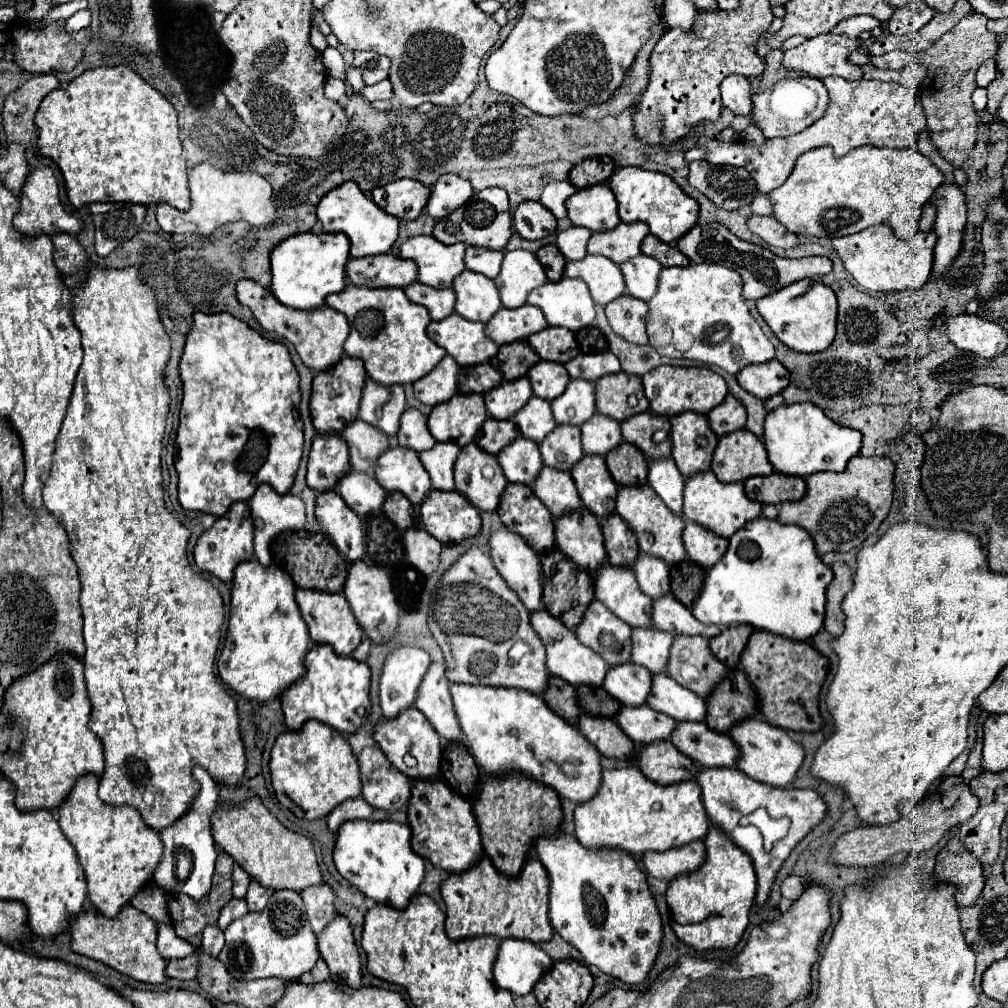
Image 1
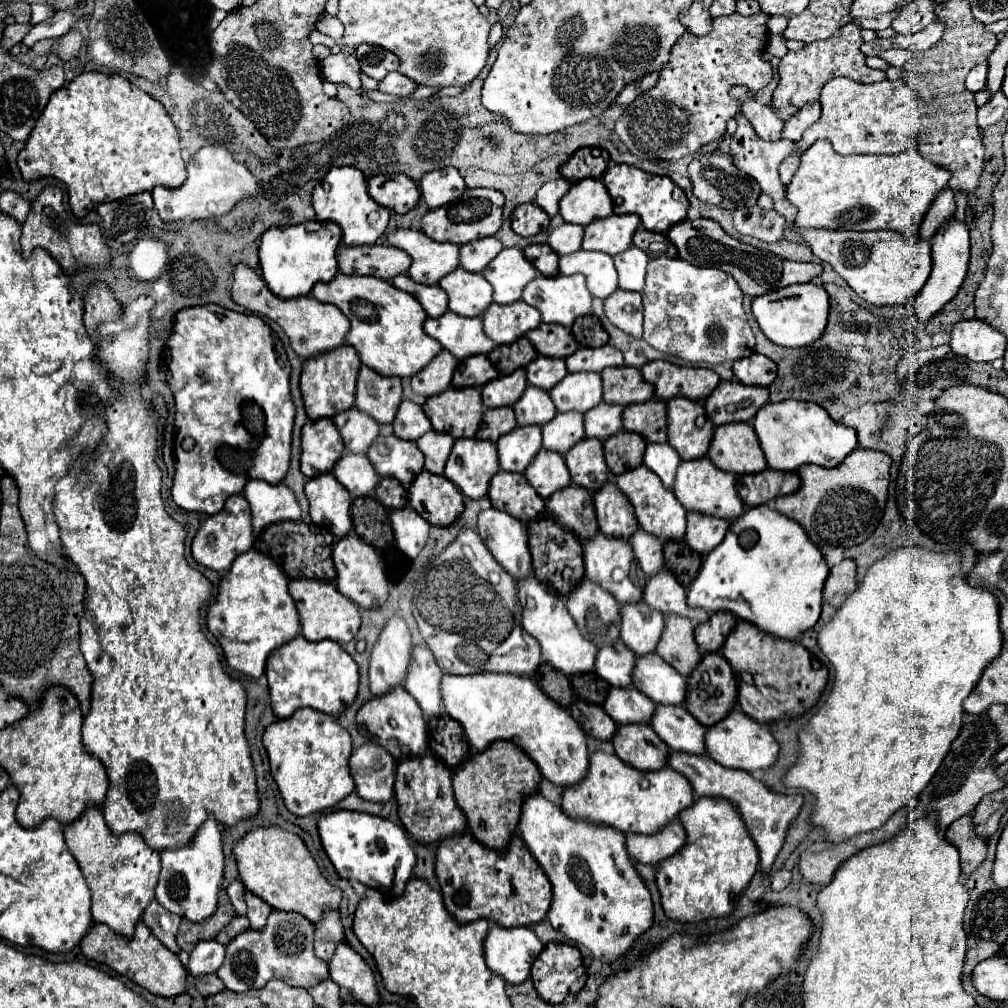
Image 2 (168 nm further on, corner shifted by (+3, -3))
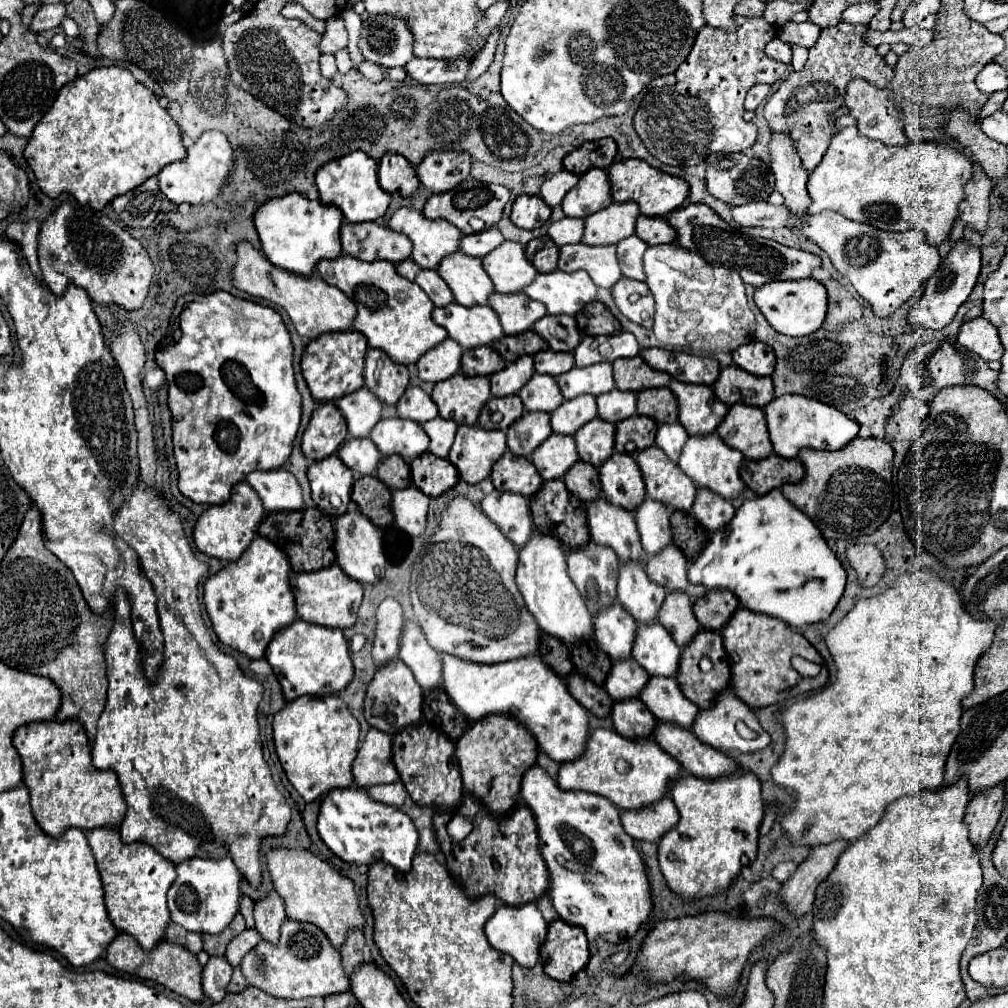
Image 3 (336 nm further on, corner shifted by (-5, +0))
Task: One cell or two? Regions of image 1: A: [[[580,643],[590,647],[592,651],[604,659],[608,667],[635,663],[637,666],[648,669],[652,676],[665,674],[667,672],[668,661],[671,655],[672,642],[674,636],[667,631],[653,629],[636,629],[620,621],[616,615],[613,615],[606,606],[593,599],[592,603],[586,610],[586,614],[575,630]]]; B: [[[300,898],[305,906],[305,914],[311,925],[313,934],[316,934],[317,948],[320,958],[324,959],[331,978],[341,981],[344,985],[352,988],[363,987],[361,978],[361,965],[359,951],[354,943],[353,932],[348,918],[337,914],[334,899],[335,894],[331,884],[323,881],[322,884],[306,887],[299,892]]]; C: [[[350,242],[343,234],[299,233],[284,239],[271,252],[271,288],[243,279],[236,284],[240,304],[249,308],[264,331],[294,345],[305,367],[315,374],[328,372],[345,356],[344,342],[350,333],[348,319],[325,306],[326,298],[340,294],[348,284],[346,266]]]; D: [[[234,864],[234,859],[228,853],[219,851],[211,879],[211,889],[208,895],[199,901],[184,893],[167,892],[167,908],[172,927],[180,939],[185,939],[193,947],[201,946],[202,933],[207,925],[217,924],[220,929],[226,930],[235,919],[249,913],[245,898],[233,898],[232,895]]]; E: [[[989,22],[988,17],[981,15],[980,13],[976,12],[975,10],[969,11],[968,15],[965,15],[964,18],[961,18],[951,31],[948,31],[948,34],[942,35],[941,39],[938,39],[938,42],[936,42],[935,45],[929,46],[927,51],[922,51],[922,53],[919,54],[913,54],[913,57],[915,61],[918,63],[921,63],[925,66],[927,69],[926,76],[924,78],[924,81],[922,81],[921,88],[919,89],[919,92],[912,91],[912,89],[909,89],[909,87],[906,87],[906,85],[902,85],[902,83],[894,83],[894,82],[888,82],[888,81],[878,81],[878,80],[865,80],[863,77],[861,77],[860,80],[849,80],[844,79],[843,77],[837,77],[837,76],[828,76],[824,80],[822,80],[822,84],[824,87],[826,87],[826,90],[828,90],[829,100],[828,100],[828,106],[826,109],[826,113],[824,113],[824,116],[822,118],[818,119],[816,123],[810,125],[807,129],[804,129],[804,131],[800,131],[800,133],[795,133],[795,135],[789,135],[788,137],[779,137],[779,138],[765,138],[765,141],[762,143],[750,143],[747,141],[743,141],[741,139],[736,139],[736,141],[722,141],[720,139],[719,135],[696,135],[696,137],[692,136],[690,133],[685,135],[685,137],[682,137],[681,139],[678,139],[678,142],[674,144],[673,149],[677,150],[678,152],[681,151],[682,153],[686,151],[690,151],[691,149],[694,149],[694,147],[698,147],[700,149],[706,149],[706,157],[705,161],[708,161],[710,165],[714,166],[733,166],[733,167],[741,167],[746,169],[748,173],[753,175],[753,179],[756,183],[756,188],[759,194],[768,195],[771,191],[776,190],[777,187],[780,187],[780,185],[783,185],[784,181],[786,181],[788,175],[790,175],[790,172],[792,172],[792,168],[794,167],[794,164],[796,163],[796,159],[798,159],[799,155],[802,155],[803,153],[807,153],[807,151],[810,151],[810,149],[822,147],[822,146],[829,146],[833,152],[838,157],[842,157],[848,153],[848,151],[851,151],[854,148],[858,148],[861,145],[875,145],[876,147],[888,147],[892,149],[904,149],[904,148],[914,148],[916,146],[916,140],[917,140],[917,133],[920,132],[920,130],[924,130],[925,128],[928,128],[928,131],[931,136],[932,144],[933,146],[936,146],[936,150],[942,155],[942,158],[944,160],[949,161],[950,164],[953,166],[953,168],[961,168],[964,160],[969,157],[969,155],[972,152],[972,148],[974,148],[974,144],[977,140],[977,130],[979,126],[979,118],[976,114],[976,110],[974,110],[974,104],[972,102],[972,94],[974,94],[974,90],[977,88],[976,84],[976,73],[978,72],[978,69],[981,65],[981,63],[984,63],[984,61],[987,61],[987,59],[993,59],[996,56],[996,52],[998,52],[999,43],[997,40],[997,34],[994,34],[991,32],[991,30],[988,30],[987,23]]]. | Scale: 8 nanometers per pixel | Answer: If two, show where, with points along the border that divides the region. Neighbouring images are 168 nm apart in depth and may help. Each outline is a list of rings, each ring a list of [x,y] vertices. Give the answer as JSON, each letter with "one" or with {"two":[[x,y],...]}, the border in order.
{"A":{"two":[[633,628],[631,630],[631,661]]},"B":{"two":[[337,914],[327,924],[316,934]]},"C":{"two":[[271,288],[271,292],[283,304],[292,309],[309,310],[324,306]]},"D":{"two":[[232,898],[220,908],[217,923]]},"E":{"two":[[918,93],[923,110],[927,127]]}}

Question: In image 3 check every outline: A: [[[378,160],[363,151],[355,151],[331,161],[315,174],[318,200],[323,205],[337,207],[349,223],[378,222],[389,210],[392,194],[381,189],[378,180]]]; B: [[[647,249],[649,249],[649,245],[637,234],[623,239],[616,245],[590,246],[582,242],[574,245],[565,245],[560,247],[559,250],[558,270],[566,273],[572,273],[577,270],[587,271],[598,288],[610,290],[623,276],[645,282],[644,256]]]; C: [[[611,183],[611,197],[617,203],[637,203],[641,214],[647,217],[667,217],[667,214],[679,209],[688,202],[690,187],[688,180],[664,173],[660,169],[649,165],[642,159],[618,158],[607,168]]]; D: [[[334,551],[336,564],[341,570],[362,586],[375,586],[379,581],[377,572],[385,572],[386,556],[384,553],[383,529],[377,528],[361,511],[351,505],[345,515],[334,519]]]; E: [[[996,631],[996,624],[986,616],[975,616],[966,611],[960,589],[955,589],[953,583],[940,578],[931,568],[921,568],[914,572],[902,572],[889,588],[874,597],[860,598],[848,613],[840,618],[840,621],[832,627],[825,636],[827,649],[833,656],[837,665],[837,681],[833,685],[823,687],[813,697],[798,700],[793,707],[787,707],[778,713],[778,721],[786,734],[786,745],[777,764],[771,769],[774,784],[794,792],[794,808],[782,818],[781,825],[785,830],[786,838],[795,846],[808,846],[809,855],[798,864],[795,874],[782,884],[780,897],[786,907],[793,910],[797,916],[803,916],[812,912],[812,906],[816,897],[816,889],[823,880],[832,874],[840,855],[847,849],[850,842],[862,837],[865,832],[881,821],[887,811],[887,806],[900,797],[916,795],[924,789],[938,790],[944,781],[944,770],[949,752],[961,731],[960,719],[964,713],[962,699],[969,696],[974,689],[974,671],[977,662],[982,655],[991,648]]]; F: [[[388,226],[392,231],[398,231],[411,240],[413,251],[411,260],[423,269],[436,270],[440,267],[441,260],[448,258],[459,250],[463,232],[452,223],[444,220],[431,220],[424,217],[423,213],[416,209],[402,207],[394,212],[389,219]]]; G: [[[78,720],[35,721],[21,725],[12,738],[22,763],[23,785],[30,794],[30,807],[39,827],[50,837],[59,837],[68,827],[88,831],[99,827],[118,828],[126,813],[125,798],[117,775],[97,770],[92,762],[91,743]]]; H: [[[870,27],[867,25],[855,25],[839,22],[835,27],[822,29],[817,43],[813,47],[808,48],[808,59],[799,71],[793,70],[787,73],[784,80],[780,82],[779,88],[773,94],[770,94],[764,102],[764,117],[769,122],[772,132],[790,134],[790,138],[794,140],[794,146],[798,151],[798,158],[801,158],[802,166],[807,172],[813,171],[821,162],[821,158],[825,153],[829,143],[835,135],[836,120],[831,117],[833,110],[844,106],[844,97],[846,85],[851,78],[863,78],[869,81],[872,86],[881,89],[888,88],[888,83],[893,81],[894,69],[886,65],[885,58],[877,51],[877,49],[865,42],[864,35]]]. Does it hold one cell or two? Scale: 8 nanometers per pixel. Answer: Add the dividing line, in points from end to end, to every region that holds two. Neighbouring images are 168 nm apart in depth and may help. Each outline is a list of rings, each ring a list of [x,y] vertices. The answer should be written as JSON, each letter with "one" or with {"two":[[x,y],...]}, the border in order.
{"A":"one","B":{"two":[[616,245],[616,258],[623,275]]},"C":"one","D":"one","E":{"two":[[850,841],[838,839],[828,843],[816,844],[810,848]]},"F":"one","G":"one","H":"one"}

